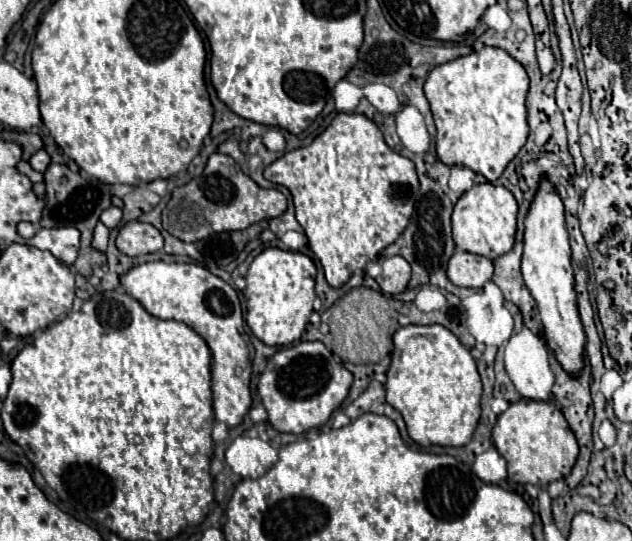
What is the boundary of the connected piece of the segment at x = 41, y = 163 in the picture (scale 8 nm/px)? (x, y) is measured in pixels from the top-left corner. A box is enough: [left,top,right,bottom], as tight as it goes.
[31,149,51,173]

